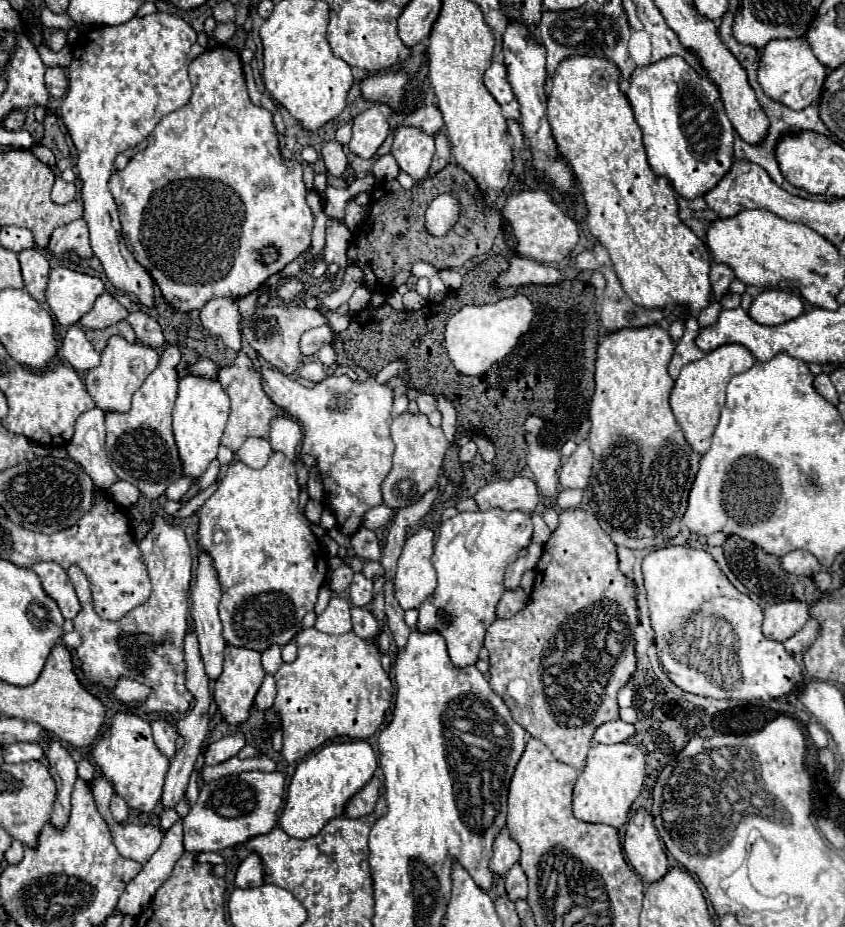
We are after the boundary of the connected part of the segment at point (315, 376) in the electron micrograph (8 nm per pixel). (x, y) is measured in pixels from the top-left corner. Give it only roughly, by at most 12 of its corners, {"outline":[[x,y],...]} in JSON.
{"outline":[[306,363],[298,375],[314,383],[326,379],[322,363]]}

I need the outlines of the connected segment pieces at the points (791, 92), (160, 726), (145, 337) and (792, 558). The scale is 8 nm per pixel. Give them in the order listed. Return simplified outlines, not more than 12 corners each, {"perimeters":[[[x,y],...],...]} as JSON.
{"perimeters":[[[806,39],[762,49],[758,83],[802,111],[820,97],[828,69]],[[152,721],[158,749],[168,759],[176,753],[176,727],[168,721]],[[134,311],[126,321],[138,341],[158,349],[164,335],[148,313]],[[790,551],[782,569],[814,575],[824,567],[808,551]]]}

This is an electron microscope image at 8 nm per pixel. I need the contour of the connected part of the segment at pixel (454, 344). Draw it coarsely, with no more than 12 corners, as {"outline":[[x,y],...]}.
{"outline":[[526,295],[462,307],[444,331],[452,365],[480,377],[536,323]]}

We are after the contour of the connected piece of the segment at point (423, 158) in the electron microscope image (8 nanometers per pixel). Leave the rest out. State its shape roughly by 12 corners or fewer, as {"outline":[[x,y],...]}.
{"outline":[[398,127],[390,155],[418,183],[428,177],[434,137]]}

